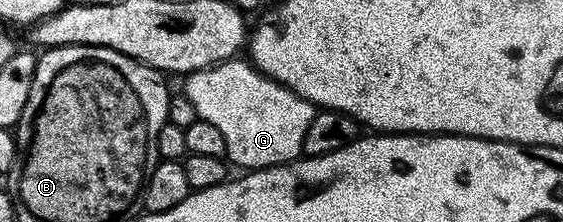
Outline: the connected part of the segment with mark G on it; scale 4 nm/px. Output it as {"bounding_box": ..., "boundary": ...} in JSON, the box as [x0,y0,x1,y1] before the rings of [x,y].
{"bounding_box":[183,61,318,171],"boundary":[[[237,61],[218,62],[216,66],[208,66],[206,70],[196,70],[193,74],[184,75],[183,96],[191,100],[199,118],[219,128],[223,135],[225,158],[234,167],[245,166],[241,168],[246,171],[265,170],[269,166],[284,166],[286,162],[297,161],[303,154],[303,136],[307,136],[307,128],[311,128],[311,120],[317,115],[318,107],[312,106],[287,87],[271,81],[248,61]]]}

